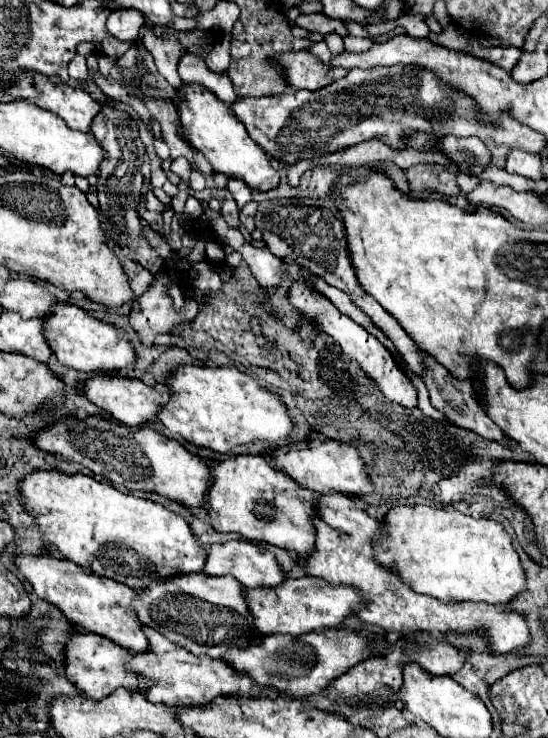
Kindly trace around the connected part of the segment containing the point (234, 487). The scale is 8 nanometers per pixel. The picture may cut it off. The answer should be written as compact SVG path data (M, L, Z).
M232 456L224 462L214 462L212 486L208 492L208 514L210 522L218 532L236 532L254 542L266 542L284 548L298 558L308 558L316 546L316 526L318 500L320 496L300 484L296 484L288 474L272 468L262 456Z

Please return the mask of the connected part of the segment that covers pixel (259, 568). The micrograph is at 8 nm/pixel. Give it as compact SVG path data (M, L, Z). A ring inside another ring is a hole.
M230 540L226 544L208 546L208 560L206 560L206 566L202 572L208 576L230 574L246 588L276 588L286 578L280 564L276 562L276 556L270 550L266 550L254 542L246 542L246 540Z

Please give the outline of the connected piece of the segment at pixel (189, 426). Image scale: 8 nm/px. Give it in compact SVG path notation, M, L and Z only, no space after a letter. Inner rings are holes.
M186 364L168 378L168 386L170 402L160 412L160 422L196 446L228 454L234 446L258 440L280 444L294 430L294 422L280 396L258 386L250 374L232 366Z

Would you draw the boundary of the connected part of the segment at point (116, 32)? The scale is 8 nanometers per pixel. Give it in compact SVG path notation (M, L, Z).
M126 8L114 10L106 22L108 32L120 42L136 42L142 24L144 16L138 10L126 10Z

